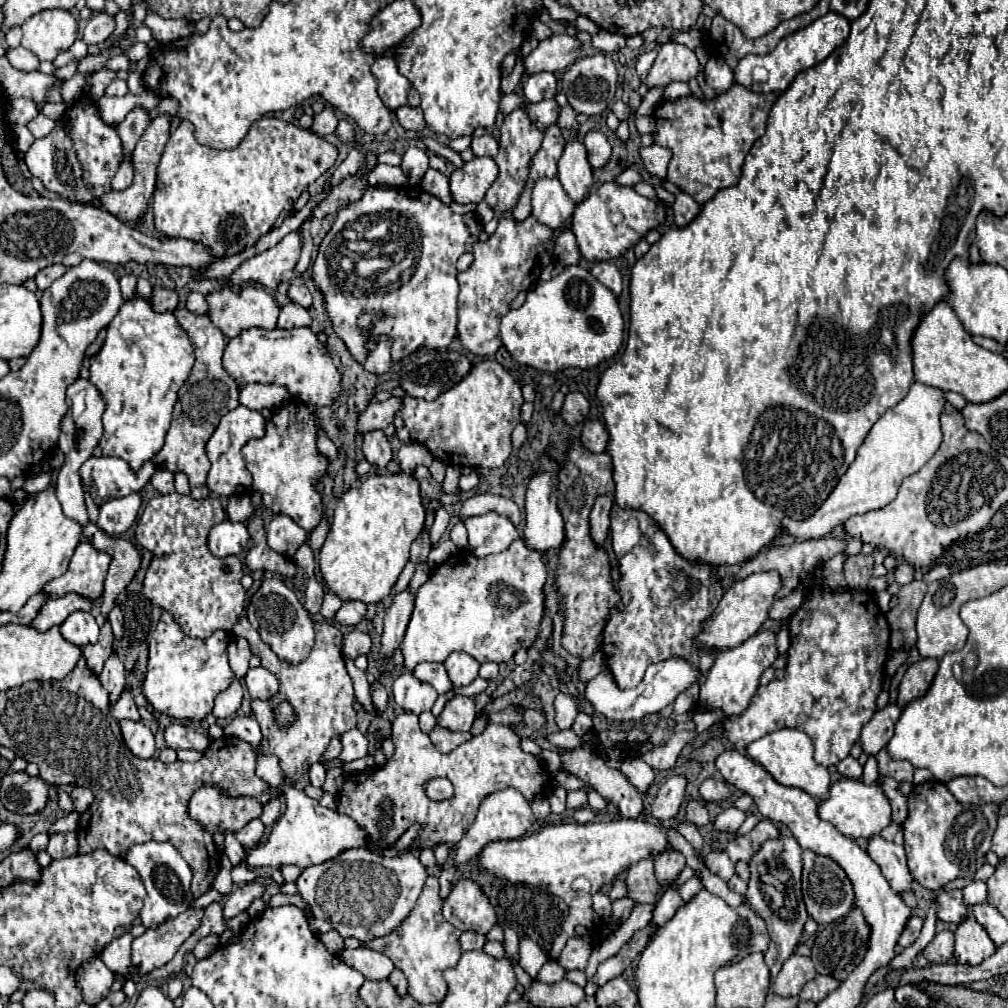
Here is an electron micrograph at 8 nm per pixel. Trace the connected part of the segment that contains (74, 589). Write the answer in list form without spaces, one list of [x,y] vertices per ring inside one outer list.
[[[82,541],[68,565],[68,571],[44,585],[46,597],[64,597],[68,593],[78,593],[90,601],[102,595],[104,577],[110,565],[110,555],[96,551],[88,541]]]

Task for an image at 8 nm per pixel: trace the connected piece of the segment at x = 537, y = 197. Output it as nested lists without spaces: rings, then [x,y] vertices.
[[[540,179],[532,189],[532,215],[550,229],[564,229],[574,207],[558,179]]]

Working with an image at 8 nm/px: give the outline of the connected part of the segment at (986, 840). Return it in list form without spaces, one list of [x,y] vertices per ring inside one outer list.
[[[926,781],[914,785],[908,795],[908,819],[904,829],[907,865],[914,879],[930,889],[938,891],[944,883],[958,877],[972,877],[990,851],[992,835],[996,831],[998,805],[964,805],[954,799],[948,787],[940,781]]]

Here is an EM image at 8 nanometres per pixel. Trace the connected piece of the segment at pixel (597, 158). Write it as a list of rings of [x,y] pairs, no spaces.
[[[588,131],[584,135],[584,147],[588,151],[588,161],[592,167],[604,167],[606,161],[610,159],[610,143],[602,131]]]

